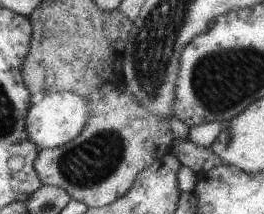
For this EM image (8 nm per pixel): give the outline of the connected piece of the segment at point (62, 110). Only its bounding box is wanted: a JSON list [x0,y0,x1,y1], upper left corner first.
[25,91,90,149]

